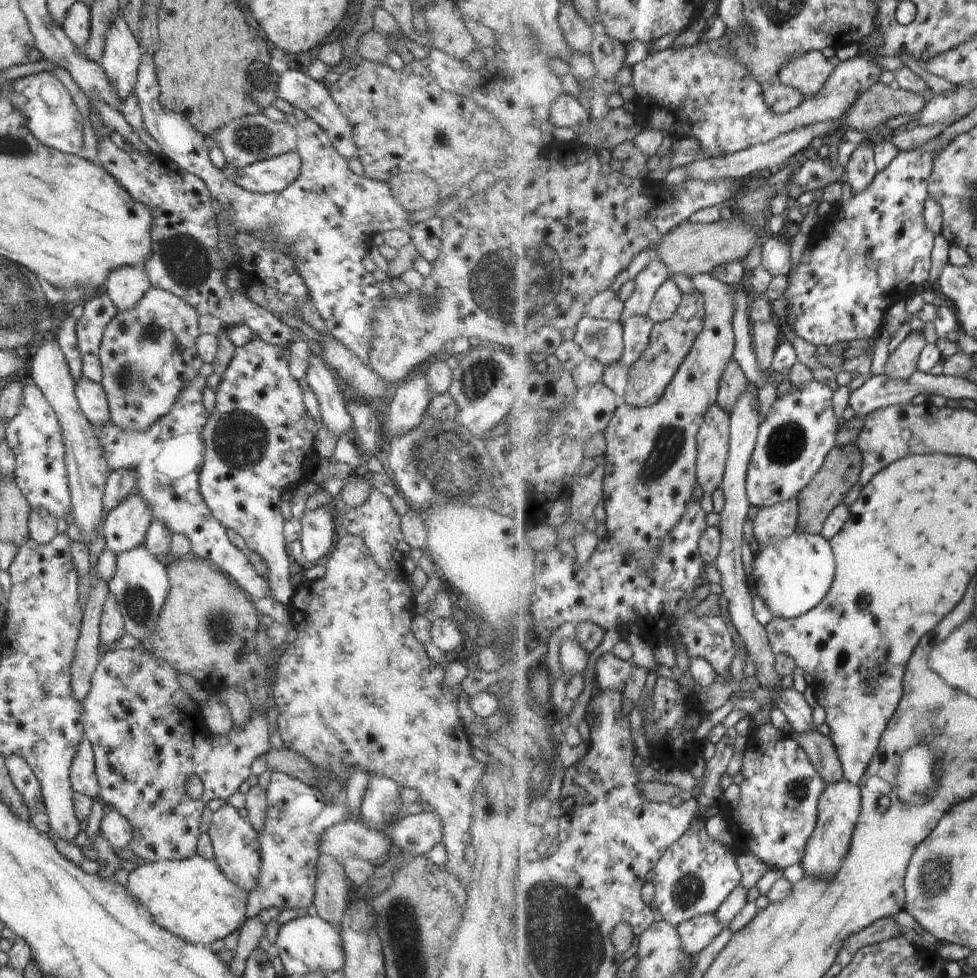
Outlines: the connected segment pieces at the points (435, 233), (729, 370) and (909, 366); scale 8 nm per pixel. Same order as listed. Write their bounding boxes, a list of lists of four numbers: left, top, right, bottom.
[[408,217,442,262],[716,359,748,414],[886,331,928,380]]

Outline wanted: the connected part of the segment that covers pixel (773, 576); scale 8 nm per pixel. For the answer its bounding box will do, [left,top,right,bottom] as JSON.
[753,531,837,620]

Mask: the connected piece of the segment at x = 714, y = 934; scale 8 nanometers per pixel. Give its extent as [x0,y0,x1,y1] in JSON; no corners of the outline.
[678,914,726,958]

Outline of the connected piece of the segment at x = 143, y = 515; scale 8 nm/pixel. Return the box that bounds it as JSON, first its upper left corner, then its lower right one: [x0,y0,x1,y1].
[105,490,152,556]

